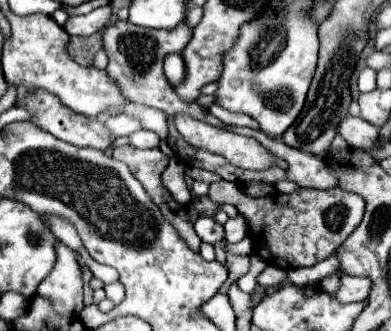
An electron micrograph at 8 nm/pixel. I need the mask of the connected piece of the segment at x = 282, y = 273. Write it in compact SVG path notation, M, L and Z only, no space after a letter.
M268 264L268 268L258 276L258 284L264 288L280 286L280 284L284 284L284 280L286 280L286 270L278 268L274 264Z

